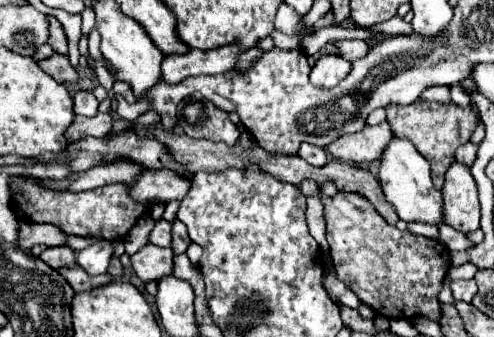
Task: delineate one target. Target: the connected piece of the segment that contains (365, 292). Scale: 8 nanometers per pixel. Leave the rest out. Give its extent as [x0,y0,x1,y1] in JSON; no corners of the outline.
[322,193,448,321]

